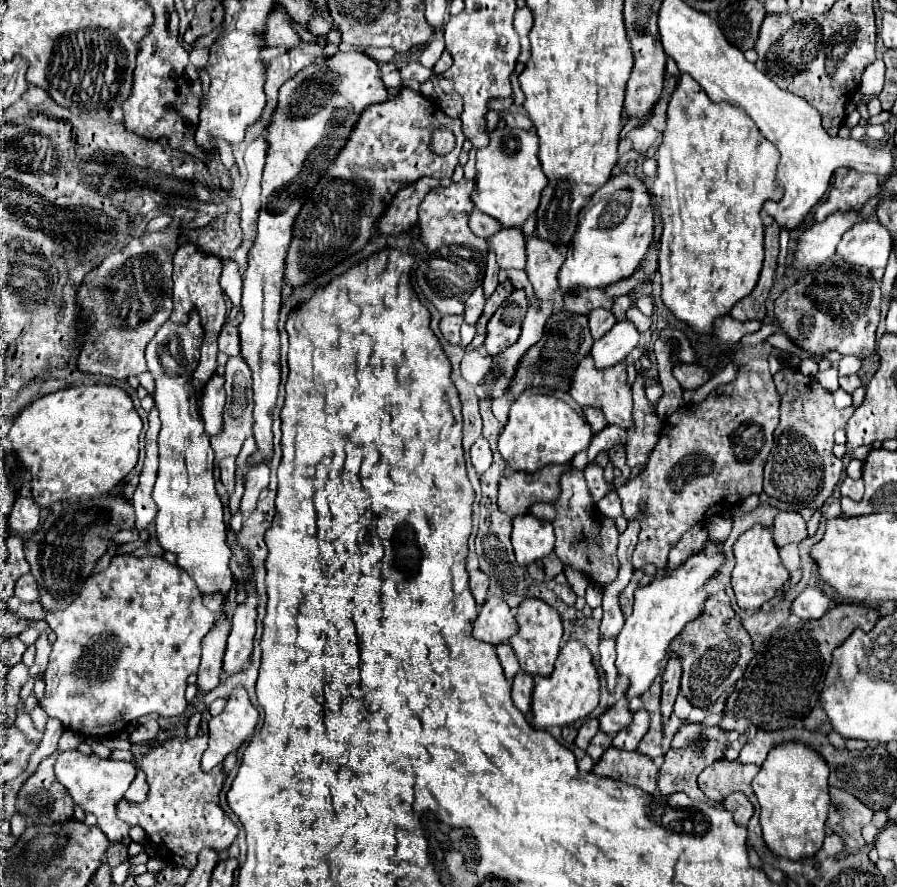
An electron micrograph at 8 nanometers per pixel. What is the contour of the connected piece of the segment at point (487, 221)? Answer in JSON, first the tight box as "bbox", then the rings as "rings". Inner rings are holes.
{"bbox":[469,209,501,237],"rings":[[[473,209],[469,213],[469,227],[473,233],[477,233],[479,237],[491,237],[493,233],[497,233],[497,229],[501,227],[497,221],[493,221],[493,217],[481,213],[479,209]]]}

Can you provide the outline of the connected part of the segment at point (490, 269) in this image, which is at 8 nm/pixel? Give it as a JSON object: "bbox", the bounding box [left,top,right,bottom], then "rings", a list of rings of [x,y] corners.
{"bbox":[483,247,499,297],"rings":[[[489,247],[489,253],[487,253],[487,269],[485,269],[485,277],[483,277],[483,289],[485,289],[485,297],[489,297],[497,283],[499,283],[499,265],[495,261],[495,251]]]}

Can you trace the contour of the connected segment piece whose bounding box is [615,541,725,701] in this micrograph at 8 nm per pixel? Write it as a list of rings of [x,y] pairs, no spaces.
[[[711,541],[705,543],[705,547],[685,559],[681,567],[677,569],[663,569],[649,585],[639,587],[635,591],[635,603],[633,613],[625,619],[625,625],[621,633],[617,635],[617,671],[629,679],[629,691],[627,699],[633,701],[641,697],[645,689],[653,683],[653,679],[661,673],[659,663],[667,661],[669,657],[669,643],[683,631],[683,627],[697,619],[703,613],[703,603],[707,599],[707,593],[703,591],[703,585],[719,573],[719,569],[725,563],[725,553],[721,547],[713,547],[713,553],[709,553]]]

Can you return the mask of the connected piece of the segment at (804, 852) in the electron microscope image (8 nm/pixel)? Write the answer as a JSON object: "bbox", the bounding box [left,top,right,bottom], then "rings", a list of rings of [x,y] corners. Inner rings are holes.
{"bbox":[753,743,829,859],"rings":[[[801,743],[775,745],[753,779],[753,791],[761,807],[761,827],[767,847],[785,859],[813,857],[825,839],[829,809],[829,765],[813,749]]]}

